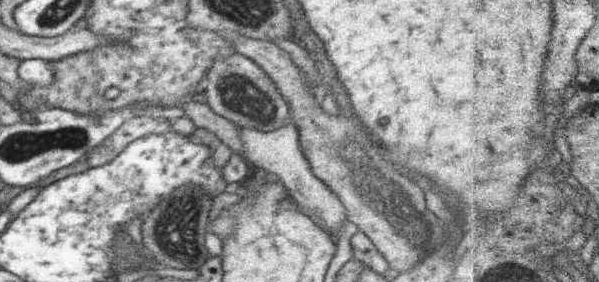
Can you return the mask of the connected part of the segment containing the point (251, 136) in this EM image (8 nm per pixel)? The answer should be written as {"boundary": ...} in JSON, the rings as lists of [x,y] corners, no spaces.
{"boundary":[[[236,123],[234,125],[236,125],[239,137],[244,143],[246,159],[257,167],[264,168],[266,172],[269,172],[269,177],[278,178],[277,180],[287,188],[288,196],[308,216],[314,218],[336,241],[338,232],[343,229],[347,220],[346,209],[337,201],[337,196],[325,185],[325,182],[318,179],[313,173],[309,160],[301,150],[299,130],[296,125],[284,125],[282,128],[270,132],[249,129]]]}

